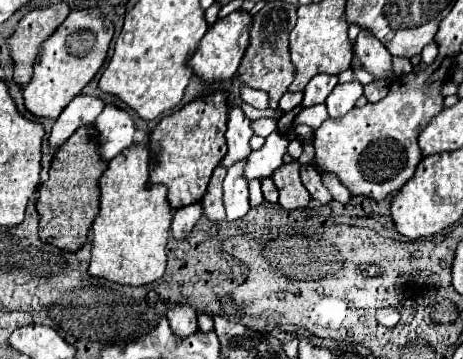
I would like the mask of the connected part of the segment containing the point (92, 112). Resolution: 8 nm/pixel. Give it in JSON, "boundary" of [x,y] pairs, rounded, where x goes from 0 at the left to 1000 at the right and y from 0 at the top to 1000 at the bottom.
{"boundary":[[[188,265],[162,270],[119,337],[110,376],[106,376],[106,404],[114,415],[127,415],[171,354],[201,348],[214,315],[222,309],[222,298],[227,287],[210,270],[188,270]]]}

